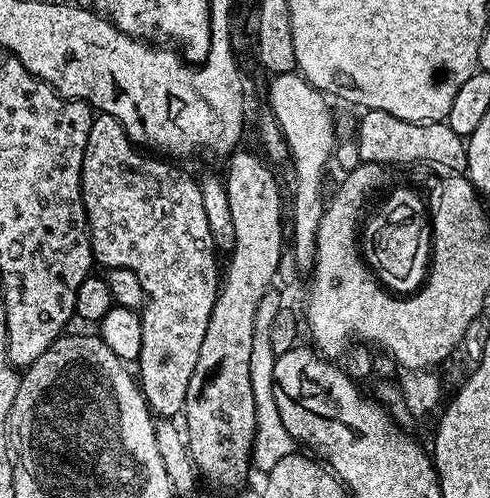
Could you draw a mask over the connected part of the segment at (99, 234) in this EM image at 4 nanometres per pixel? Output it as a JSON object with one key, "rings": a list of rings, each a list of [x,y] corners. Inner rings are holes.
{"rings":[[[99,112],[91,119],[89,140],[85,144],[85,156],[81,168],[81,188],[83,189],[83,207],[87,213],[87,233],[91,236],[91,252],[96,263],[103,268],[120,266],[129,268],[129,272],[137,272],[137,280],[141,280],[141,288],[145,290],[147,301],[141,311],[141,352],[137,363],[137,381],[143,392],[143,399],[147,401],[147,409],[158,417],[178,417],[185,404],[185,396],[189,392],[189,380],[193,380],[193,368],[197,368],[197,356],[201,356],[201,340],[205,340],[205,332],[209,328],[209,316],[215,307],[215,300],[221,289],[221,262],[215,259],[217,247],[213,236],[209,232],[209,219],[205,216],[205,204],[201,204],[200,183],[194,182],[183,170],[178,170],[176,163],[164,160],[159,156],[152,156],[136,147],[127,137],[125,128],[113,116]]]}

